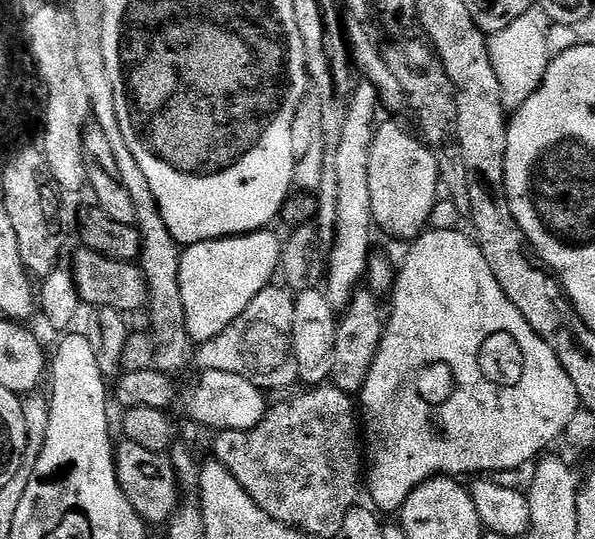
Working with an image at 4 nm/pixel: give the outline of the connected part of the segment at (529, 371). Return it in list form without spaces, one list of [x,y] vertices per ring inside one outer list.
[[[426,229],[419,238],[408,244],[409,252],[406,253],[405,260],[399,263],[391,292],[393,308],[388,308],[385,332],[377,356],[371,365],[371,373],[367,373],[367,381],[359,392],[359,415],[363,420],[363,459],[367,464],[367,491],[369,487],[369,495],[374,503],[372,506],[378,512],[400,512],[407,497],[411,497],[411,493],[420,483],[426,483],[429,479],[493,473],[489,471],[513,471],[524,463],[532,464],[538,456],[552,448],[549,446],[557,438],[560,440],[564,436],[568,422],[579,408],[577,390],[575,385],[571,385],[571,377],[567,377],[567,369],[559,365],[559,357],[555,357],[547,341],[540,339],[535,329],[527,325],[527,317],[523,317],[523,313],[519,313],[519,309],[511,305],[507,293],[503,293],[503,285],[495,281],[495,273],[491,273],[491,265],[487,265],[487,257],[483,257],[481,246],[470,236],[468,239],[463,231]]]

